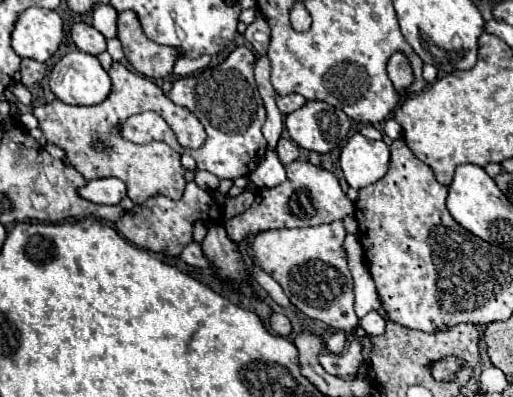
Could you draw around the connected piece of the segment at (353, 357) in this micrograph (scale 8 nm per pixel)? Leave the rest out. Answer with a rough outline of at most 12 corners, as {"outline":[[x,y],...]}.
{"outline":[[359,342],[343,354],[323,354],[323,368],[335,376],[357,376],[363,362]]}

